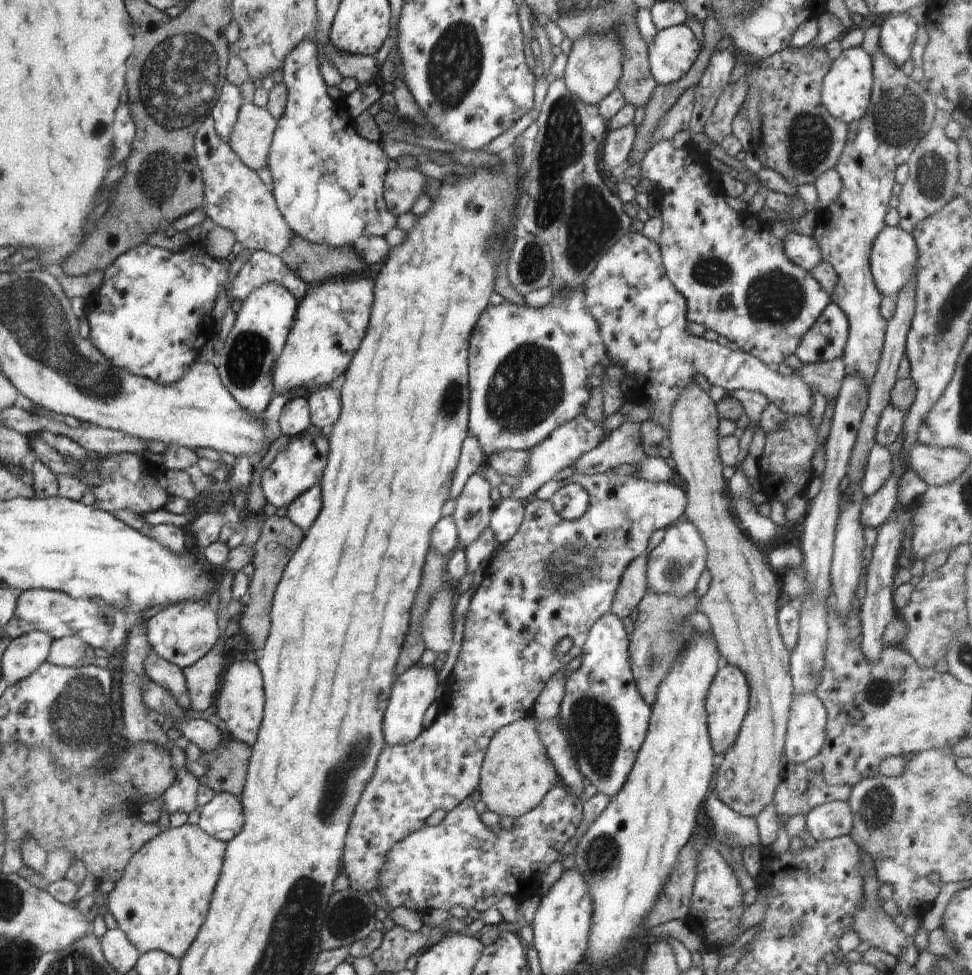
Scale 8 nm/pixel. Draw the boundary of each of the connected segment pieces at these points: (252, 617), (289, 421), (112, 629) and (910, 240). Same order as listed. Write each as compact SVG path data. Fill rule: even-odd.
M271 515L264 517L261 524L260 534L256 544L253 546L252 564L254 566L253 575L250 576L248 594L249 602L242 607L239 626L250 638L253 649L260 652L264 646L266 637L271 627L271 608L276 587L280 582L284 569L290 560L294 551L304 538L301 528L298 528L288 517L279 517Z
M292 397L279 416L281 434L289 437L298 436L306 432L310 424L308 401L302 397Z
M28 589L19 592L17 610L12 620L6 624L6 632L12 639L24 636L22 626L31 624L32 630L43 630L54 639L69 636L79 636L92 648L106 650L109 656L116 655L116 648L126 646L126 626L124 626L124 611L106 604L103 600L82 597L74 599L71 595L48 589Z
M885 226L874 239L870 268L876 288L884 297L896 299L917 266L914 237L900 227Z

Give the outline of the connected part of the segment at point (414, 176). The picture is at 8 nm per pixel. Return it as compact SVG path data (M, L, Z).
M416 168L388 170L383 184L383 200L395 217L412 210L417 198L426 192L426 178Z

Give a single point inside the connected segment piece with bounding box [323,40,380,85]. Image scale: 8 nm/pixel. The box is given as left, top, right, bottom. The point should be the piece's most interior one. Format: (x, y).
(362, 68)

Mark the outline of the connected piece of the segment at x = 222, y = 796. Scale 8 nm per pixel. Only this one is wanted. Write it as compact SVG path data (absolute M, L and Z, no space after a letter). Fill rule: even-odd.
M218 793L199 808L197 825L206 834L228 842L242 830L244 821L241 800L230 793Z

